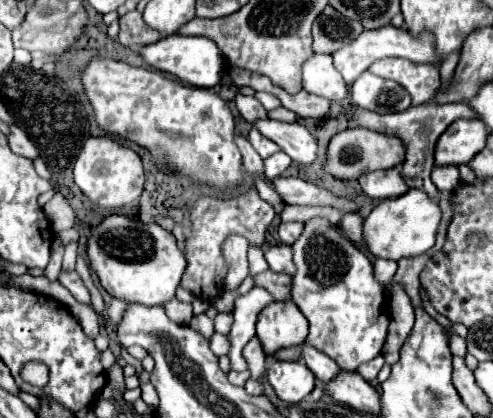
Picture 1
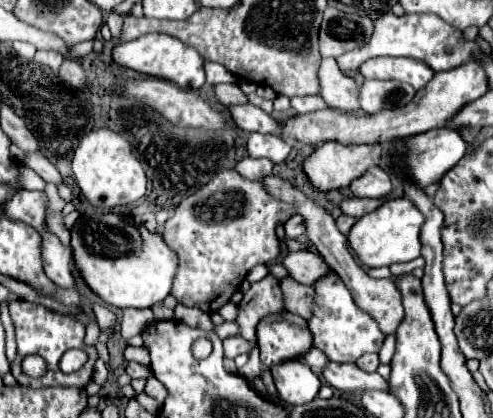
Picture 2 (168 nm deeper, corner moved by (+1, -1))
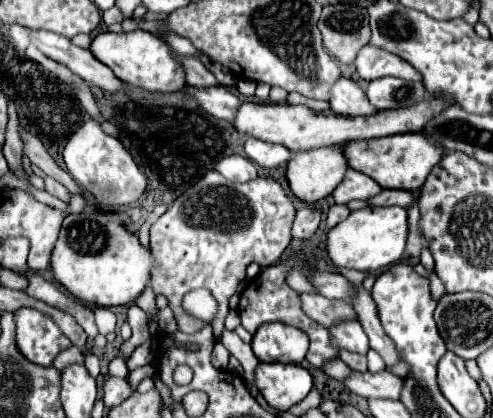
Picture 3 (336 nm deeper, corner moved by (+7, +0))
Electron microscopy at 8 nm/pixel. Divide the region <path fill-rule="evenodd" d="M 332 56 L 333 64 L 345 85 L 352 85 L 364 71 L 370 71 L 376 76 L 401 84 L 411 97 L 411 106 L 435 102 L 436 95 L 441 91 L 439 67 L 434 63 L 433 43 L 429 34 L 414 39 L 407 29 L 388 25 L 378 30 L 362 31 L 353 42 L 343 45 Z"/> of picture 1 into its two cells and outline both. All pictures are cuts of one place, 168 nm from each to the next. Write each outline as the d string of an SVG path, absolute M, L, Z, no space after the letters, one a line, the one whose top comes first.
M388 25L385 28L378 28L378 30L362 31L360 36L356 37L353 42L348 45L343 45L340 50L334 52L333 64L340 72L345 85L352 85L353 82L363 74L364 71L368 71L371 64L374 64L378 60L384 58L403 58L405 60L411 60L416 63L433 63L433 43L429 34L421 36L421 39L414 39L410 34L410 31L402 27L394 27Z
M384 58L370 65L368 71L387 80L394 80L408 92L411 106L435 102L441 80L435 63L416 63L403 58Z

